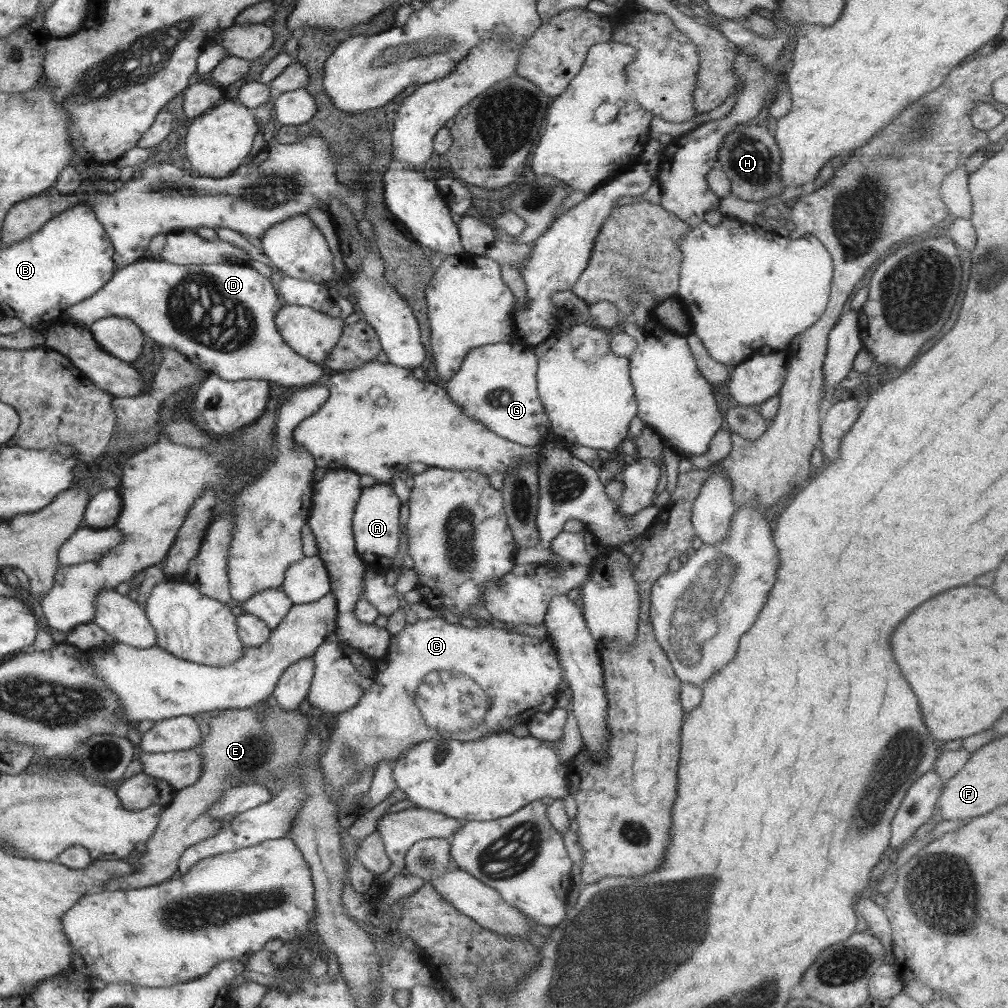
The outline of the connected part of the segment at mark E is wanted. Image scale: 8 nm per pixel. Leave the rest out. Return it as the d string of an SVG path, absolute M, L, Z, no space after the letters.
M256 707L247 709L226 709L221 711L210 722L210 730L204 736L204 740L194 750L200 753L204 763L200 780L184 790L175 790L173 800L163 809L160 820L153 835L148 839L146 852L140 856L140 868L133 869L133 873L118 878L113 878L103 886L106 891L118 890L118 888L147 887L160 884L177 874L179 861L187 848L210 838L222 828L221 819L210 816L207 812L211 806L220 801L222 793L232 788L228 782L224 782L227 776L234 781L246 781L255 783L256 770L266 762L272 740L275 739L264 731L260 720L263 714Z

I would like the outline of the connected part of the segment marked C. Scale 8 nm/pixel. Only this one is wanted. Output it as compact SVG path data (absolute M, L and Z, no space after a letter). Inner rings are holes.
M440 615L428 620L418 619L414 624L407 623L398 634L391 635L383 662L386 667L379 670L359 704L336 715L336 730L332 732L330 744L320 760L326 794L337 806L341 804L342 789L358 781L361 769L377 767L380 761L392 764L416 743L430 740L436 735L448 736L452 732L463 731L464 740L474 741L509 732L514 724L527 722L533 714L548 712L556 704L556 695L563 680L563 668L549 636L539 639L518 634L496 622L468 628L460 623L448 623ZM346 749L356 755L356 760L342 758Z

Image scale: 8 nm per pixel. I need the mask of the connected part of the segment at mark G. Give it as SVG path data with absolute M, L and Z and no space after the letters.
M518 341L477 346L468 351L460 370L457 370L456 375L446 382L446 392L469 417L474 417L498 436L524 446L540 445L547 435L551 434L551 422L537 392L537 362L538 357L534 354L533 349L519 344Z

